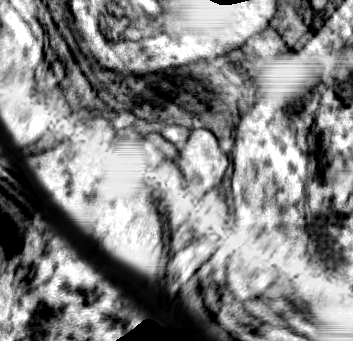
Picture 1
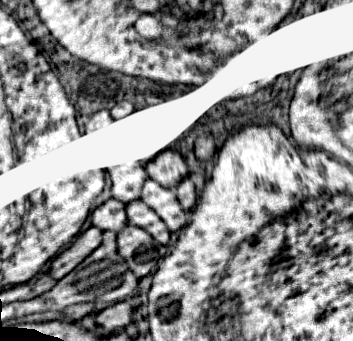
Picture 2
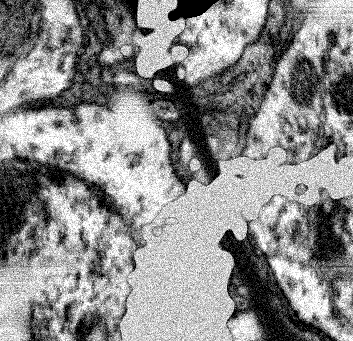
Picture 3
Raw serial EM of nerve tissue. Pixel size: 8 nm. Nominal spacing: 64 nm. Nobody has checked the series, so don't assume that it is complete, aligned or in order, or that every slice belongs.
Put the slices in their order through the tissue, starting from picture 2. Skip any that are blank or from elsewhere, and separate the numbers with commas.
2, 3, 1

